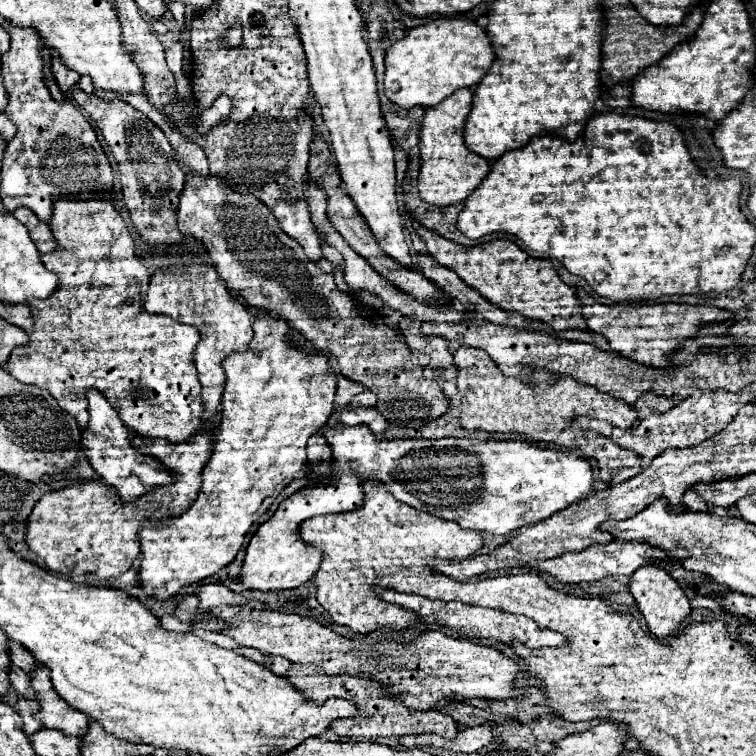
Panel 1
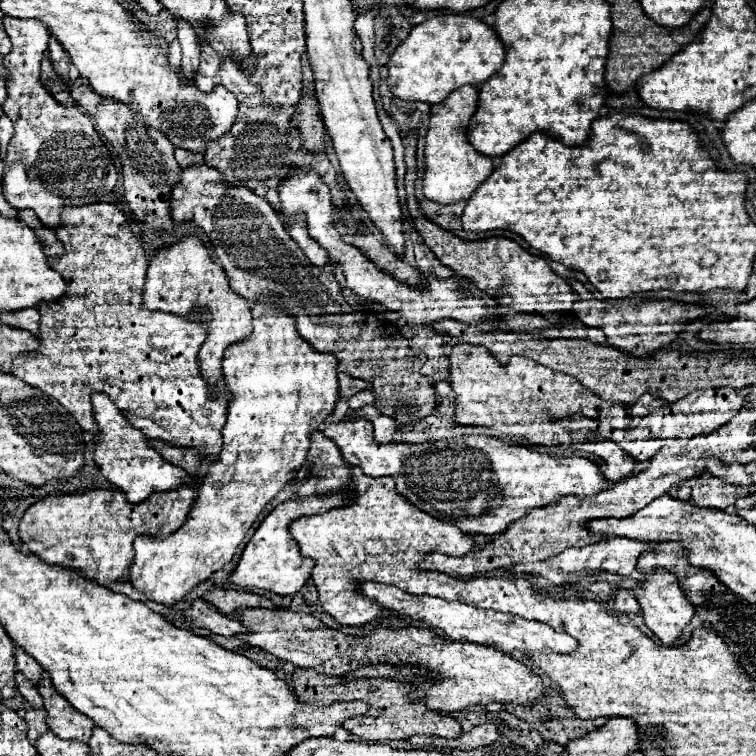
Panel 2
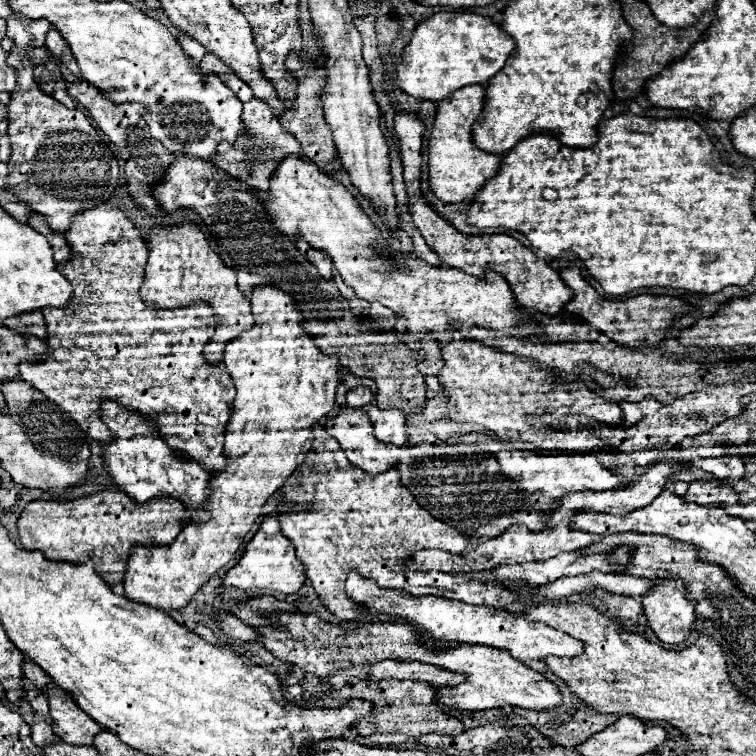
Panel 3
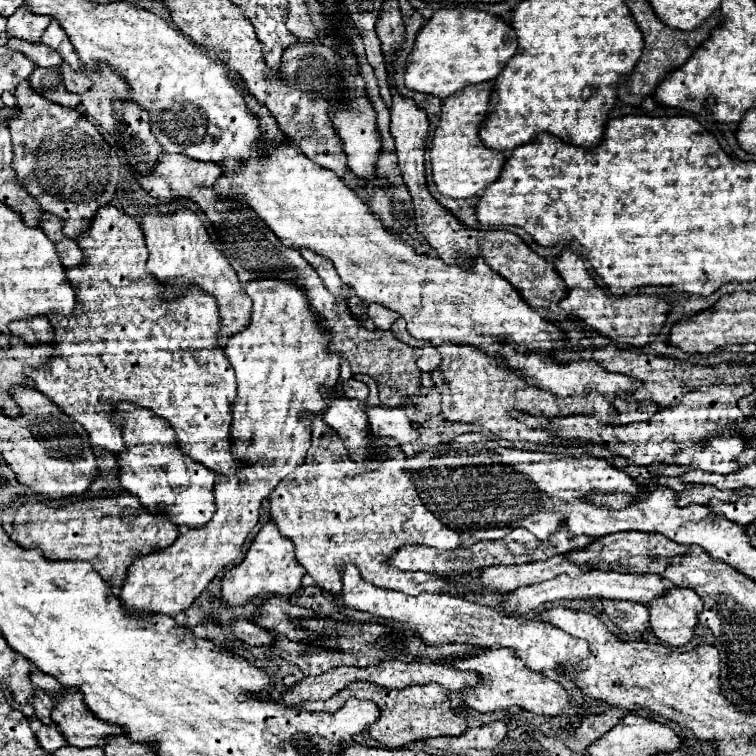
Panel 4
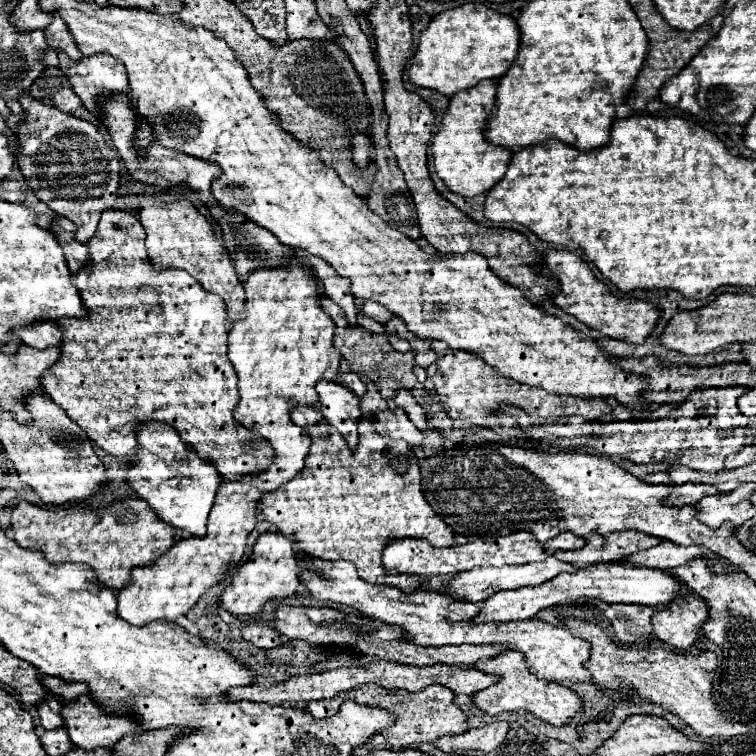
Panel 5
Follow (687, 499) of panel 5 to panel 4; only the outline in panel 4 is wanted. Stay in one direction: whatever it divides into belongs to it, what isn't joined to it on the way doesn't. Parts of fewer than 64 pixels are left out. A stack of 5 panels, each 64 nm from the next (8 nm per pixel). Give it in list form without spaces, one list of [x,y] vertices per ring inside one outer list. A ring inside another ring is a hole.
[[[686,484],[684,492],[678,494],[678,504],[680,506],[686,506],[686,504],[692,504],[692,502],[698,502],[698,504],[708,504],[712,498],[718,498],[718,500],[726,500],[726,502],[734,502],[738,496],[734,490],[718,490],[716,486],[702,486],[702,484]]]

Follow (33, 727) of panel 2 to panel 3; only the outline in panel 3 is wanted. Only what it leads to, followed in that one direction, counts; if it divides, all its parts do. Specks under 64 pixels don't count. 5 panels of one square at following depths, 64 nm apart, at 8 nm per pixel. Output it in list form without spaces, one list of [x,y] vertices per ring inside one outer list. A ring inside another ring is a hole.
[[[34,714],[32,718],[32,726],[30,726],[30,736],[34,740],[36,746],[44,746],[46,742],[58,742],[60,738],[52,732],[52,724],[50,724],[50,718],[44,718],[44,716],[38,716]]]

